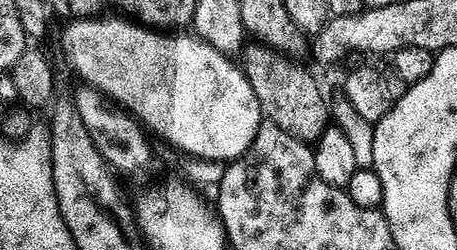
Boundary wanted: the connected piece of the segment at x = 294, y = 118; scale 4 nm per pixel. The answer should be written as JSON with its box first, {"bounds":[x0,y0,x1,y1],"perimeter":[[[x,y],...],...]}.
{"bounds":[239,44,331,144],"perimeter":[[[249,44],[240,55],[239,66],[244,70],[251,92],[255,92],[255,100],[259,100],[259,108],[268,121],[274,122],[283,132],[298,138],[300,142],[313,144],[323,136],[325,127],[331,122],[331,106],[321,95],[320,84],[299,67],[301,65],[290,64],[268,47]]]}

